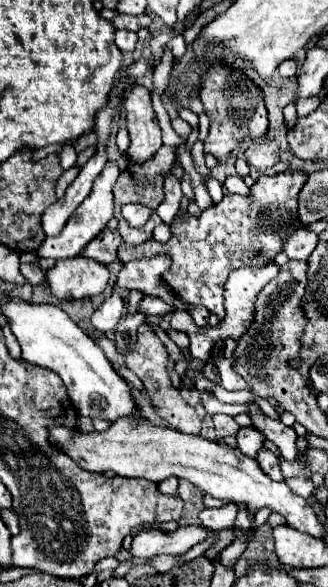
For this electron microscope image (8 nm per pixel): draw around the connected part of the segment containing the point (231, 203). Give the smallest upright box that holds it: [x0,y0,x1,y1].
[118,170,306,320]

